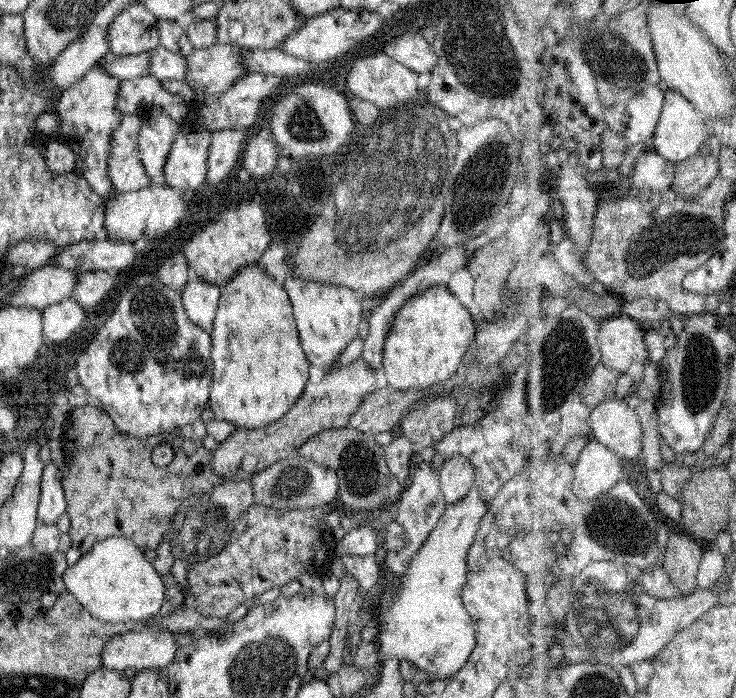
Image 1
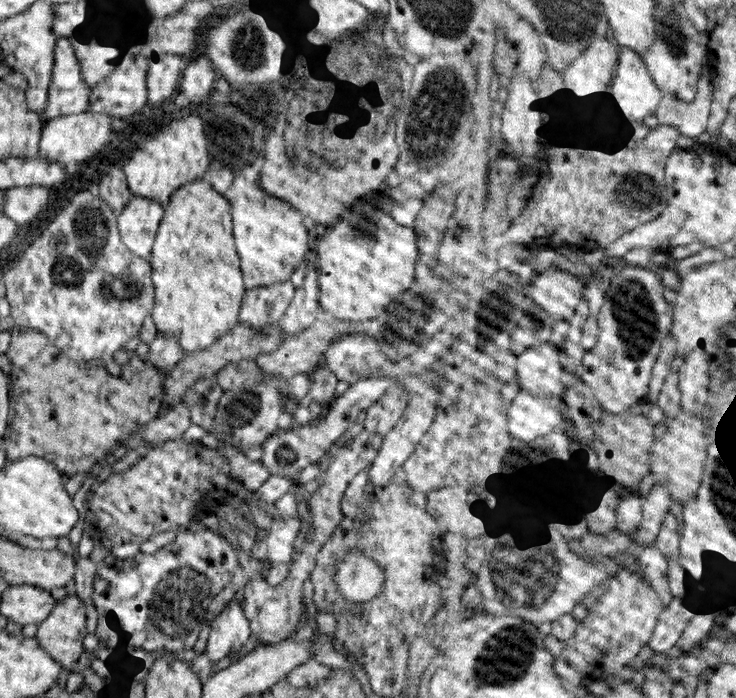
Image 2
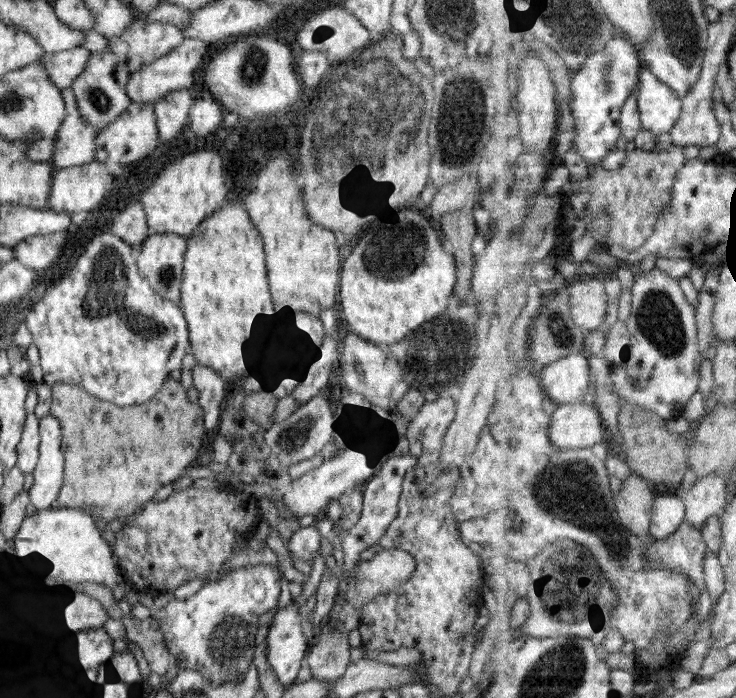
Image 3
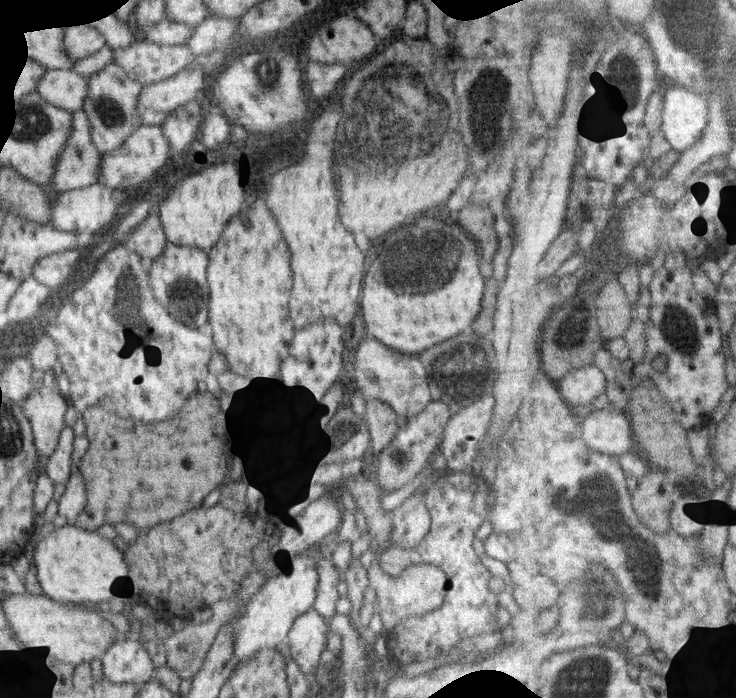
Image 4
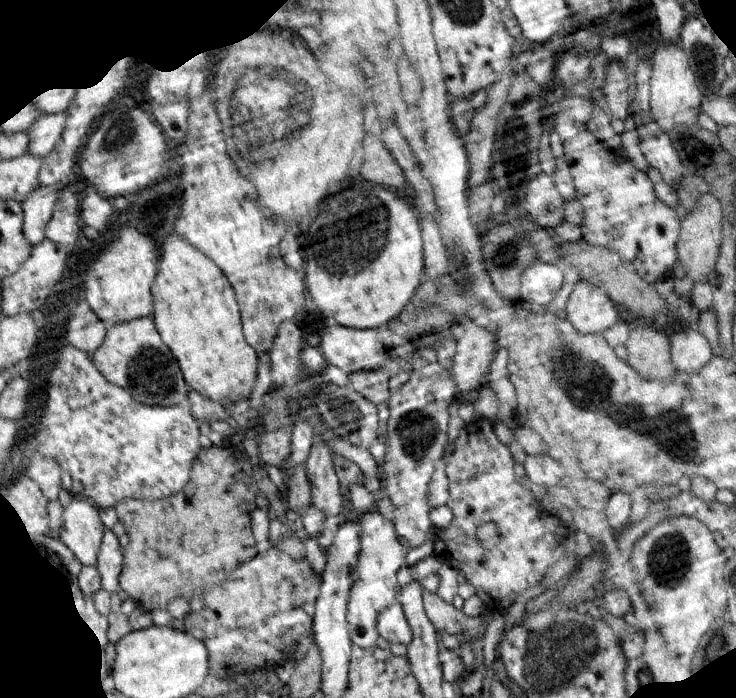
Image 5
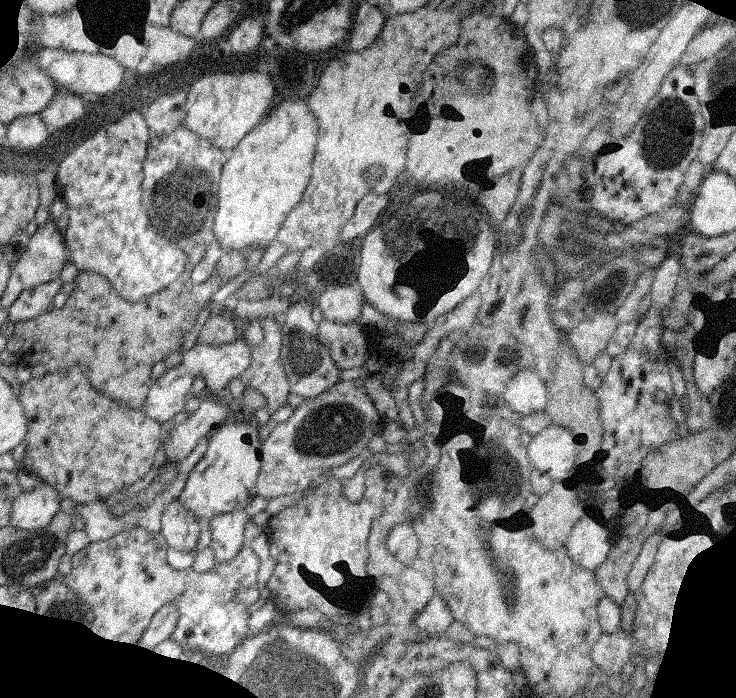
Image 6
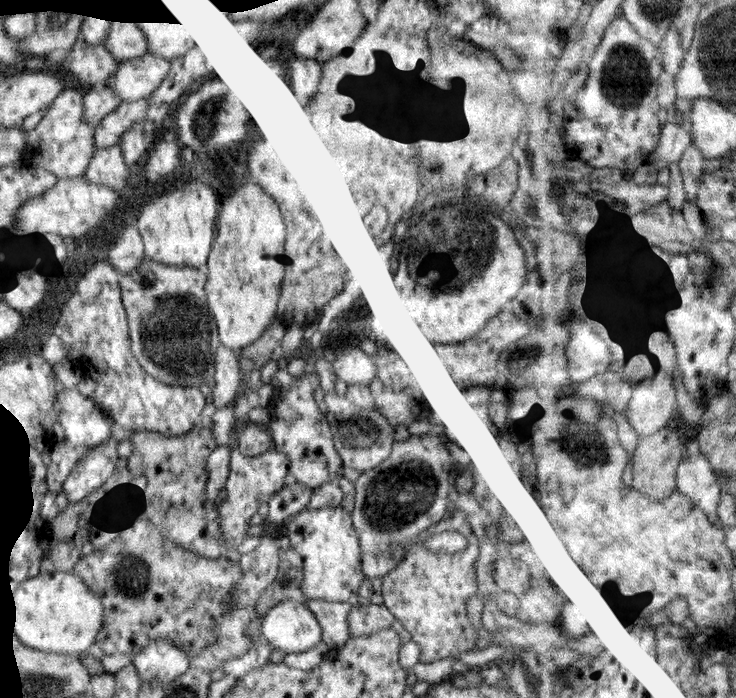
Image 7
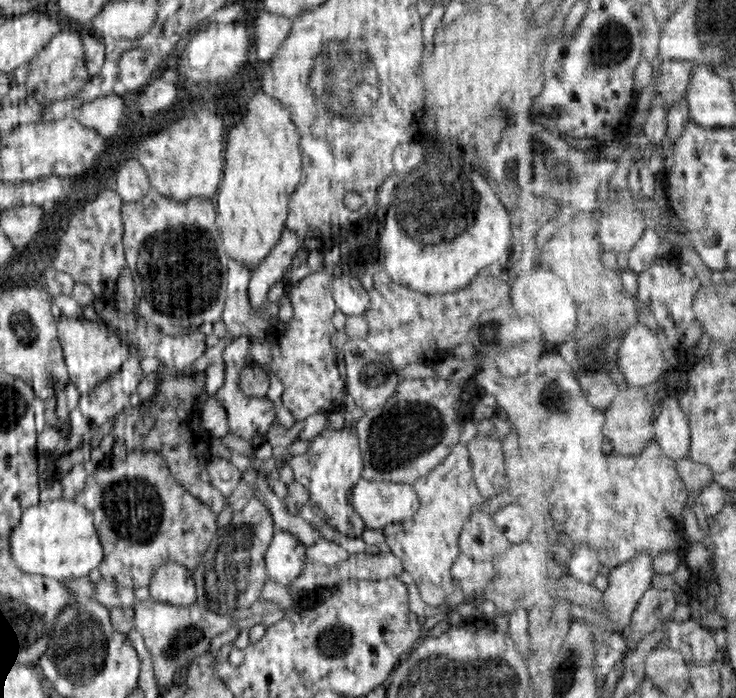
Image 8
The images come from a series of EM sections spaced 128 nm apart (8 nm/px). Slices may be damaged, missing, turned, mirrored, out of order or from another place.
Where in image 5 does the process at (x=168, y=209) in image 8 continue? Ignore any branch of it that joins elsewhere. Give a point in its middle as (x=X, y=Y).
(x=133, y=355)

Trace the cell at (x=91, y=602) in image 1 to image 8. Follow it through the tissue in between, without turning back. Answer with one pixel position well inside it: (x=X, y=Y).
(x=58, y=539)

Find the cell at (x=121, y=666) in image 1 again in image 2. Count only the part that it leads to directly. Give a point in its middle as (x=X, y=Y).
(x=19, y=567)

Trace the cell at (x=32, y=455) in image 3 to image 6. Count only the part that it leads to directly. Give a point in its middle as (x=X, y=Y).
(x=36, y=302)

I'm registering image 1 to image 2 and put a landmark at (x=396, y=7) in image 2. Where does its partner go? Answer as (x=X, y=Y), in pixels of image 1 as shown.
(x=439, y=63)

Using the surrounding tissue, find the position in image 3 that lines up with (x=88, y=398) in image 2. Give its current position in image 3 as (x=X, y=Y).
(x=125, y=444)

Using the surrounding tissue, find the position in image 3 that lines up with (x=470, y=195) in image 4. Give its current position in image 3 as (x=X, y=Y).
(x=449, y=180)

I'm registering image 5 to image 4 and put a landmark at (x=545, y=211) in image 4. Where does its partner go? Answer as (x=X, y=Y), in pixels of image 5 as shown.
(x=443, y=145)

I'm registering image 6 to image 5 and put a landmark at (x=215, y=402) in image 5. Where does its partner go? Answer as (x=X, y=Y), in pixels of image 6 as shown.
(x=211, y=265)

